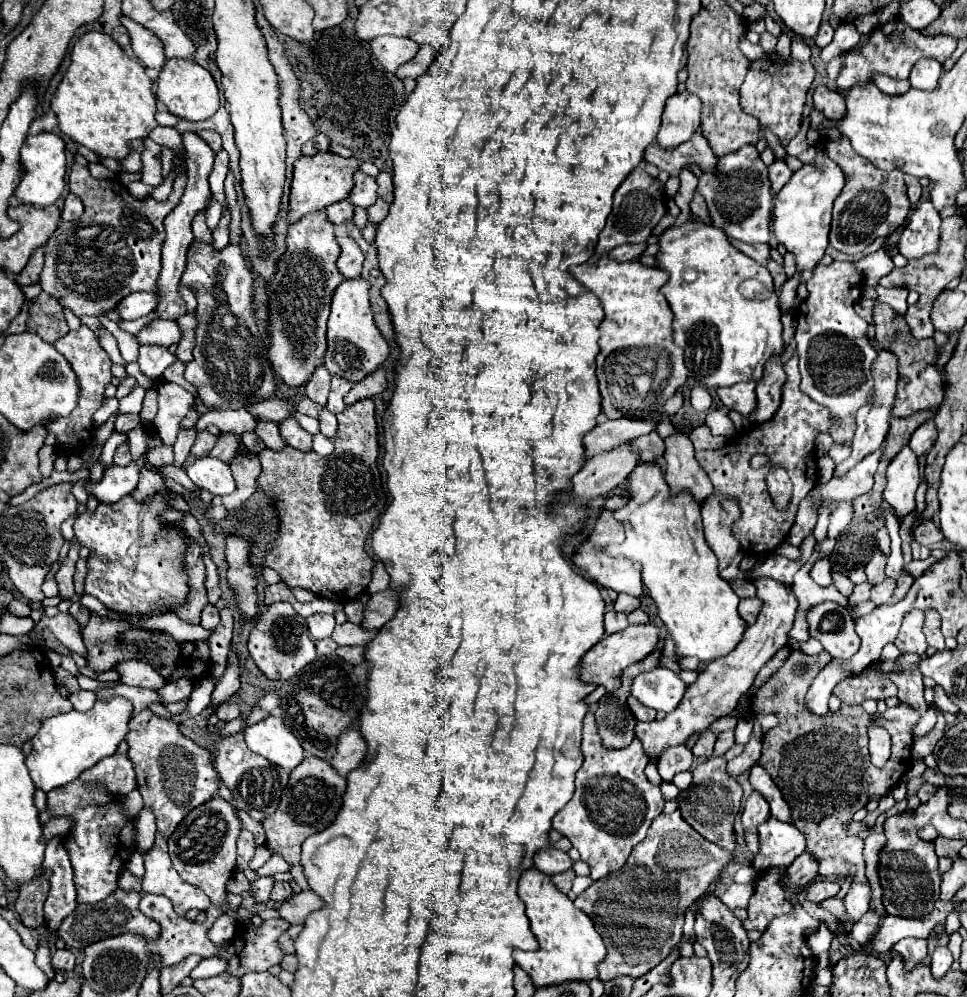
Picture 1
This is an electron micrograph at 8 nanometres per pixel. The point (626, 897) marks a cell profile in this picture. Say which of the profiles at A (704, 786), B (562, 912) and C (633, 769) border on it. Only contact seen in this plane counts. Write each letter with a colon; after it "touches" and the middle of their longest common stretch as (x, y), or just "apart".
A: touches (701, 834)
B: touches (597, 932)
C: touches (631, 850)

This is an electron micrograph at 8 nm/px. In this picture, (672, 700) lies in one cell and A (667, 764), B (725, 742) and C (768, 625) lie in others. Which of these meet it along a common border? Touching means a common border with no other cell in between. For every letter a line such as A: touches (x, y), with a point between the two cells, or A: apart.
A: apart
B: apart
C: touches (679, 701)

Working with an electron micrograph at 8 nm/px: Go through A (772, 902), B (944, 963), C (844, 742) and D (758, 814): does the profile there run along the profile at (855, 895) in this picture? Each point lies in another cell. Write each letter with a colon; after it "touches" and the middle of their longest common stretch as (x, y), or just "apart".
A: apart
B: apart
C: touches (860, 883)
D: apart

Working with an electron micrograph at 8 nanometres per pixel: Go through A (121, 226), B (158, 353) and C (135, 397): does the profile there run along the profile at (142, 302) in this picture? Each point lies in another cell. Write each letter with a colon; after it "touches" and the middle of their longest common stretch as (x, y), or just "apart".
A: touches (133, 292)
B: apart
C: apart

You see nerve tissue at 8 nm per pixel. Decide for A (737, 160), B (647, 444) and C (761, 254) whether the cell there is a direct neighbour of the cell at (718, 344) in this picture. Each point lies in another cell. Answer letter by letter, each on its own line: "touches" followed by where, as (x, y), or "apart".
A: touches (721, 228)
B: apart
C: touches (745, 253)

